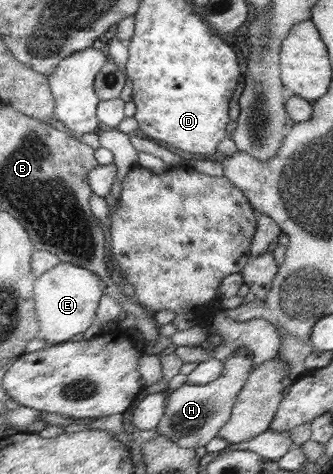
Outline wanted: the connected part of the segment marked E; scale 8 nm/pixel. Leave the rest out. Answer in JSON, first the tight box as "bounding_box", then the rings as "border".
{"bounding_box":[35,262,106,345],"border":[[[60,262],[53,270],[38,277],[35,283],[36,311],[39,322],[43,322],[43,332],[39,338],[53,345],[67,342],[73,336],[83,333],[84,336],[97,323],[96,312],[102,296],[106,294],[101,286],[101,279],[91,269],[66,262]]]}

